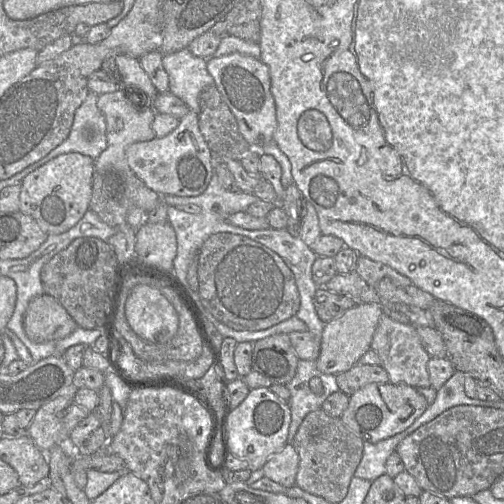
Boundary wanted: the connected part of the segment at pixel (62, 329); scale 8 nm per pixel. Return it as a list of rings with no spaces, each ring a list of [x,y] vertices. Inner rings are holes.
[[[47,293],[31,299],[23,315],[24,331],[35,343],[63,339],[77,326],[66,309]]]

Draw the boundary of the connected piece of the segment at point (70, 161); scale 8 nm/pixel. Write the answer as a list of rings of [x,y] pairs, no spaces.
[[[70,152],[56,156],[29,173],[21,182],[20,211],[33,217],[48,235],[72,228],[89,209],[94,161],[87,155]]]

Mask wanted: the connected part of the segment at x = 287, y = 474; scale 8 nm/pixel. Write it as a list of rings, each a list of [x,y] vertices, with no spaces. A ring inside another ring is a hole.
[[[292,443],[269,457],[262,467],[264,475],[272,481],[285,486],[295,485],[299,466],[299,456]]]

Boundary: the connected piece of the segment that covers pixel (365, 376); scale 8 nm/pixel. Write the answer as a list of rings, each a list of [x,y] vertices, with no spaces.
[[[357,363],[349,370],[336,375],[337,385],[343,393],[350,396],[366,384],[385,384],[389,375],[381,365]]]

